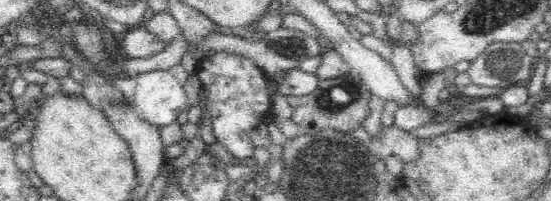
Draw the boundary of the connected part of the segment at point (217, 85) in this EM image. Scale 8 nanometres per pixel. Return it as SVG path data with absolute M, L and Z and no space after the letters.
M225 50L217 56L197 62L195 74L201 80L203 90L209 92L211 126L213 126L213 136L217 138L217 142L221 142L223 148L231 152L233 158L237 160L253 158L255 144L251 142L251 134L271 112L271 98L267 92L267 80L269 80L267 74L251 58L243 54L225 52Z

